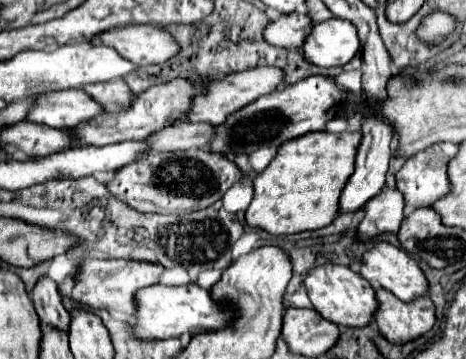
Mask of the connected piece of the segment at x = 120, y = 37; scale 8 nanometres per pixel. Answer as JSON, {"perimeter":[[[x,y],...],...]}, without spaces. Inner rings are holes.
{"perimeter":[[[120,26],[118,30],[106,30],[106,34],[92,38],[92,42],[94,46],[98,42],[114,46],[122,58],[134,62],[136,66],[160,64],[178,52],[174,38],[156,26]]]}

